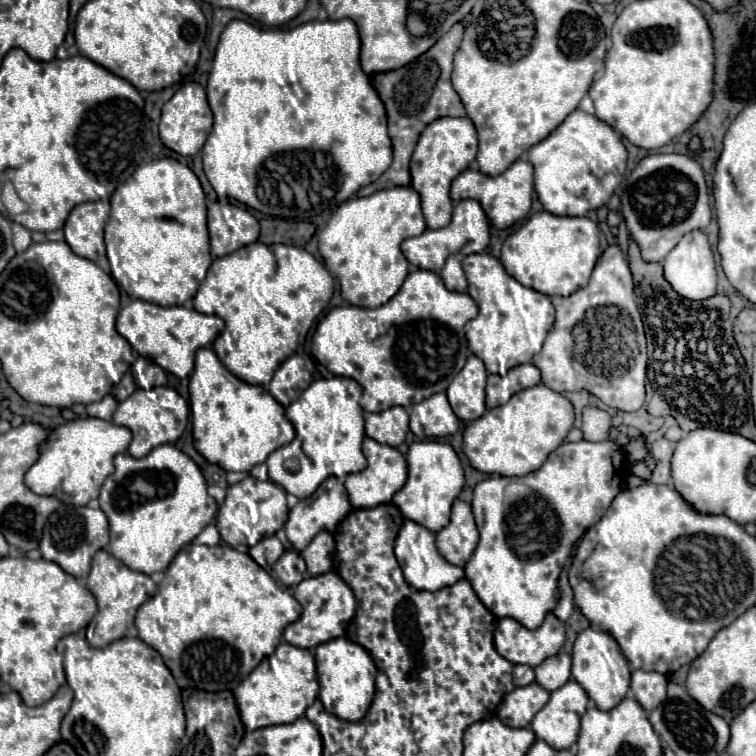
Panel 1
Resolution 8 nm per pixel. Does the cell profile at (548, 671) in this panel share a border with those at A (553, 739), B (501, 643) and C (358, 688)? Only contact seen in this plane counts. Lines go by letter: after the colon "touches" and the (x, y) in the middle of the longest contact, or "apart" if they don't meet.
A: touches (560, 686)
B: touches (547, 658)
C: apart

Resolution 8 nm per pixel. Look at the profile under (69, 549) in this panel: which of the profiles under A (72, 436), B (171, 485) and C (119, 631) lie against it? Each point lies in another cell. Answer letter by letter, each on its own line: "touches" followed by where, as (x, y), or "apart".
A: touches (75, 504)
B: touches (107, 522)
C: touches (91, 563)

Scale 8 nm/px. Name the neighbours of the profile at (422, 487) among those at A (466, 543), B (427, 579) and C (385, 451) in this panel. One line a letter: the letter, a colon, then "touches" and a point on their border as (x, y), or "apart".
A: touches (449, 518)
B: touches (421, 524)
C: touches (406, 478)

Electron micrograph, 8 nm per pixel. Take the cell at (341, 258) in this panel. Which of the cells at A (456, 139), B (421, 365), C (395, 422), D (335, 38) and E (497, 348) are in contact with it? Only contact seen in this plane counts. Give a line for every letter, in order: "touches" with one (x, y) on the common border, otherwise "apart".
A: touches (420, 205)
B: touches (380, 304)
C: apart
D: touches (341, 204)
E: apart

